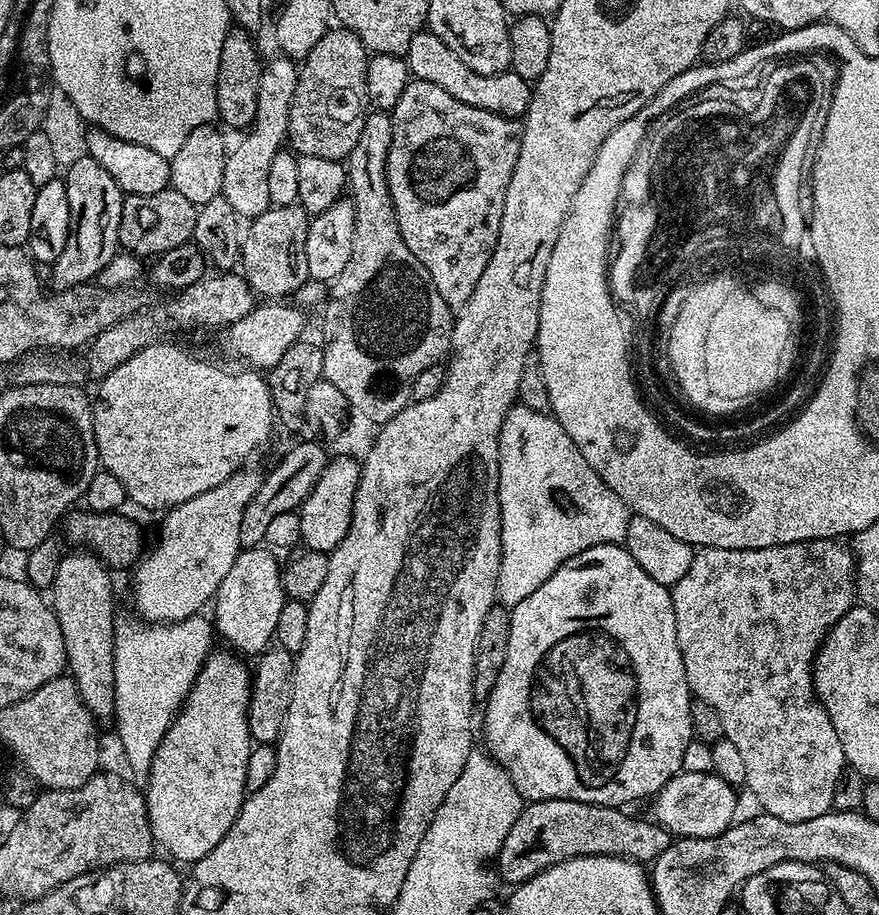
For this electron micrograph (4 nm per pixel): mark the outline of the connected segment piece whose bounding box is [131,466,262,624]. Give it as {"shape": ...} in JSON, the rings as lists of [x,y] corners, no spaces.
{"shape":[[[252,466],[245,467],[239,472],[235,472],[230,478],[226,478],[226,482],[222,482],[218,486],[214,486],[210,490],[206,490],[202,494],[198,494],[194,498],[190,498],[190,502],[182,502],[177,508],[167,509],[164,521],[160,524],[160,537],[156,540],[156,545],[152,549],[149,547],[147,551],[141,555],[140,559],[134,565],[132,576],[132,600],[136,603],[136,608],[141,612],[145,621],[153,624],[166,624],[174,620],[185,620],[190,616],[197,615],[201,611],[200,608],[204,603],[211,601],[216,595],[218,586],[222,586],[222,578],[226,578],[226,574],[230,571],[230,566],[234,566],[234,558],[242,551],[240,543],[240,527],[242,526],[242,514],[246,510],[246,506],[250,502],[250,498],[254,498],[254,494],[260,490],[261,473],[256,473]]]}

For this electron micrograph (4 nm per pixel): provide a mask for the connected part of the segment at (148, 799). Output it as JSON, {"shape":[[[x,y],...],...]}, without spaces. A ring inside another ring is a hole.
{"shape":[[[213,650],[204,660],[204,666],[198,678],[194,678],[194,686],[189,690],[184,705],[173,718],[162,742],[158,742],[158,750],[146,777],[148,788],[144,792],[144,801],[148,807],[152,839],[169,852],[167,855],[173,861],[181,865],[184,863],[185,866],[206,858],[206,854],[210,854],[210,850],[214,850],[214,846],[226,838],[226,830],[234,826],[246,799],[246,762],[250,762],[254,747],[248,729],[252,677],[249,665],[247,668],[235,651],[224,651],[228,652]]]}

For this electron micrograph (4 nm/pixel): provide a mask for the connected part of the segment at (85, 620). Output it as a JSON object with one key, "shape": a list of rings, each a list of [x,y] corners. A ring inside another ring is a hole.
{"shape":[[[72,550],[72,553],[61,555],[58,562],[58,574],[50,589],[50,607],[56,613],[58,626],[62,630],[64,658],[67,671],[72,681],[78,686],[82,702],[97,721],[111,721],[116,715],[114,706],[114,646],[116,645],[116,608],[112,605],[112,576],[103,560],[93,556],[87,550]]]}

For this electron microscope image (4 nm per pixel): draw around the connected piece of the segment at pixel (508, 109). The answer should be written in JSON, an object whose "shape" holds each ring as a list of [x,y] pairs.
{"shape":[[[422,30],[414,34],[406,53],[408,71],[413,77],[422,82],[431,82],[433,86],[442,86],[446,94],[458,98],[458,102],[466,102],[466,106],[478,106],[478,110],[490,110],[490,114],[523,117],[532,101],[533,85],[522,79],[514,71],[499,72],[498,74],[478,74],[438,38],[438,34]]]}

